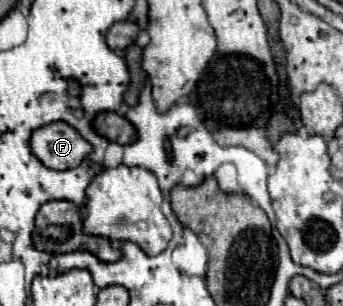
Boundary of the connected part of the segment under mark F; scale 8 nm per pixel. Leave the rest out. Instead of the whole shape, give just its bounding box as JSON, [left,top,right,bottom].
[31,122,93,170]

